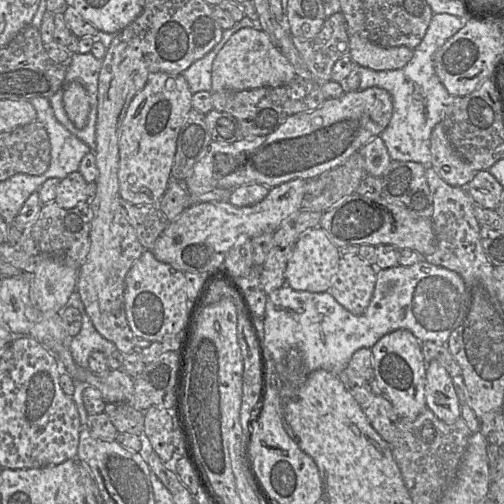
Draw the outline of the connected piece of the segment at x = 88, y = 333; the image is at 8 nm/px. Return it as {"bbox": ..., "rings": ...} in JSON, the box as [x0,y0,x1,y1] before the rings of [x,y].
{"bbox":[67,291,117,369],"rings":[[[77,291],[71,295],[67,306],[77,308],[82,316],[82,328],[78,335],[69,338],[69,349],[75,363],[87,369],[89,367],[88,360],[92,352],[99,351],[107,356],[117,348],[95,329]]]}

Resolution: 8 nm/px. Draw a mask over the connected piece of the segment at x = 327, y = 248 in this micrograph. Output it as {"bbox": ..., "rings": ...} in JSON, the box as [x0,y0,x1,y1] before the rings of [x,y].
{"bbox":[285,226,340,293],"rings":[[[319,226],[309,229],[300,236],[288,260],[285,270],[286,285],[297,291],[309,291],[313,293],[327,292],[337,272],[340,258],[340,249],[330,241],[324,229]]]}

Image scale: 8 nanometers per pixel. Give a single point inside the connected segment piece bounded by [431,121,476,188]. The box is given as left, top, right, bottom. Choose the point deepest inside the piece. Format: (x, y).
(448, 164)

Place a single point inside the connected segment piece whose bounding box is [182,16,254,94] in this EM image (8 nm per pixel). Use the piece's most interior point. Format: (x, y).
(198, 75)

